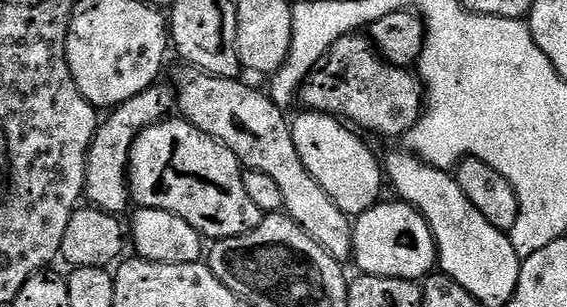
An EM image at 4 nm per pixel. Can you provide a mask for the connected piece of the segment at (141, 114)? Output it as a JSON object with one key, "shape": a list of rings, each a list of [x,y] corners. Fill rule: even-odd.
{"shape":[[[156,84],[150,86],[145,92],[133,96],[133,100],[125,100],[121,105],[114,107],[111,114],[102,119],[99,130],[95,133],[95,139],[91,145],[91,155],[87,157],[87,188],[85,198],[90,205],[98,206],[101,210],[107,210],[116,216],[122,215],[122,210],[132,205],[131,188],[127,180],[127,165],[131,163],[131,146],[135,143],[135,137],[139,131],[149,128],[154,122],[162,122],[176,109],[177,94],[170,85]]]}

